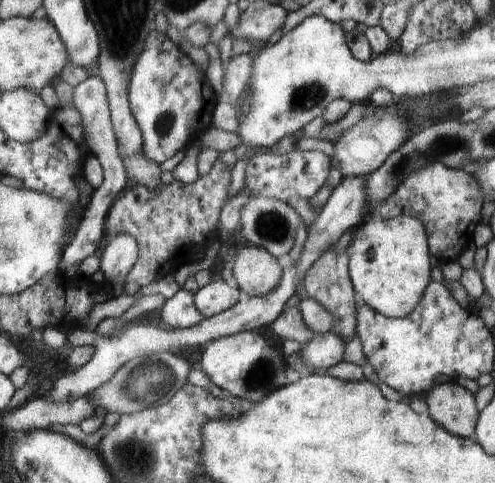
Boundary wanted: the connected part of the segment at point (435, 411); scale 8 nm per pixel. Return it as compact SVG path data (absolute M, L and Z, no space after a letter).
M457 382L438 384L427 392L426 412L434 416L434 424L442 424L446 432L454 432L454 436L462 440L473 439L479 417L474 399L475 396Z

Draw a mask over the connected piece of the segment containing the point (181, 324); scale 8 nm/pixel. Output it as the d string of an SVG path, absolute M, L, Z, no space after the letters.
M186 285L180 288L160 309L161 320L170 329L186 329L196 326L203 316L196 310L193 294Z

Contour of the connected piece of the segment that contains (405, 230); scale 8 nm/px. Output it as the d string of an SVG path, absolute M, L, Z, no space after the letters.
M377 215L367 217L353 229L352 244L348 252L348 270L355 294L360 301L376 312L390 318L404 318L418 306L426 286L430 284L430 251L424 225L417 217L402 215L393 219L380 219Z

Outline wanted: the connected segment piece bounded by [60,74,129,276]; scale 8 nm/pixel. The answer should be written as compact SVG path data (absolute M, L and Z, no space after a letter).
M92 76L80 82L77 86L74 86L72 90L72 100L74 100L74 106L80 112L82 116L82 122L84 122L84 138L88 138L88 144L92 148L95 156L98 158L98 162L102 165L104 179L100 187L91 190L88 202L88 207L84 211L84 216L80 220L80 226L78 226L77 235L74 236L72 243L66 247L64 252L65 268L60 270L66 276L73 273L75 267L77 267L83 260L101 251L104 238L104 218L110 210L110 206L114 204L114 201L120 192L128 186L128 178L123 166L122 158L118 154L118 146L116 142L116 136L114 136L114 130L112 130L112 120L110 116L110 110L108 106L108 94L106 92L106 86L99 76Z

